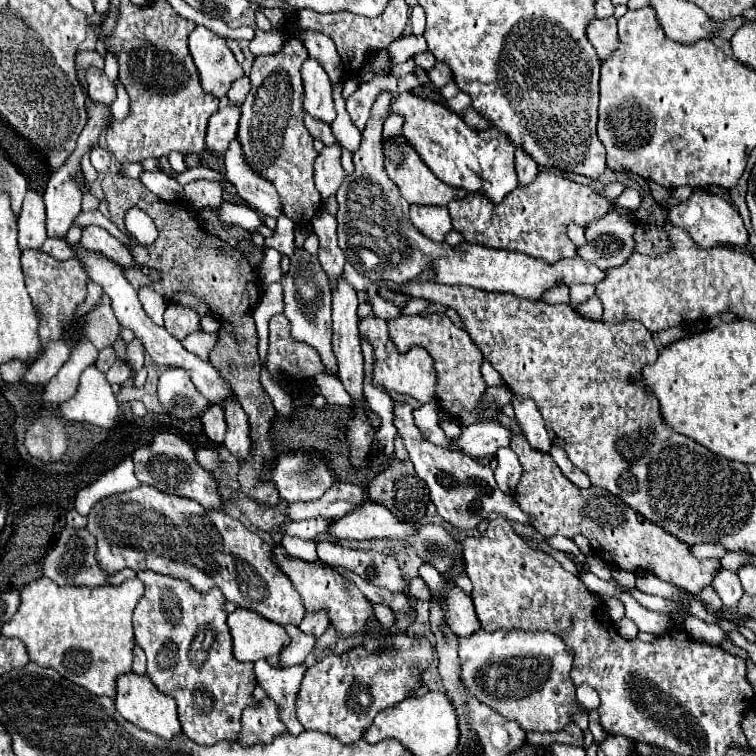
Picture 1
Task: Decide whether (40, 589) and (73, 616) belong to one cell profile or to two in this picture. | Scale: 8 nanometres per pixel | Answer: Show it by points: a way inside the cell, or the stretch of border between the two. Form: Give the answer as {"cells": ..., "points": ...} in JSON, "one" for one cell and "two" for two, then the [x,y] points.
{"cells":"one","points":[[46,602]]}

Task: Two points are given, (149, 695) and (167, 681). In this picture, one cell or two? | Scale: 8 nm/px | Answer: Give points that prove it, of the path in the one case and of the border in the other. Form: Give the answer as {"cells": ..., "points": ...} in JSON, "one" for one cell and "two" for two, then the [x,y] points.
{"cells":"two","points":[[147,676],[163,694],[175,699],[180,727],[183,729],[183,733]]}

